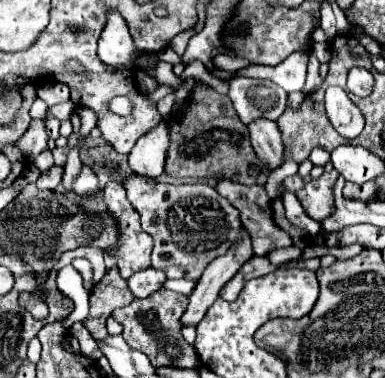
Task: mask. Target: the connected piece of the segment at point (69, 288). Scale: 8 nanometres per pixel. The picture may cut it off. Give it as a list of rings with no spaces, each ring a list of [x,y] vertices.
[[[68,265],[68,267],[64,267],[64,269],[58,271],[58,279],[56,279],[56,281],[58,281],[60,291],[62,291],[64,295],[68,295],[68,297],[76,303],[76,309],[68,315],[68,319],[70,319],[72,323],[86,319],[88,311],[84,311],[84,309],[88,309],[88,295],[86,295],[86,289],[84,289],[84,285],[82,285],[80,273],[78,273],[72,265]]]

